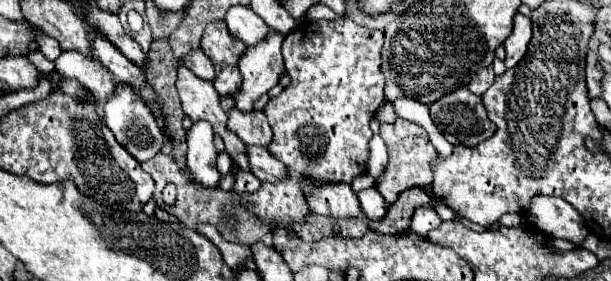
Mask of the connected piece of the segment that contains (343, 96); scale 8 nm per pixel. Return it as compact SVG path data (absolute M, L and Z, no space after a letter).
M346 16L334 22L300 22L286 36L282 44L282 54L286 70L290 74L290 84L282 90L280 96L268 100L268 104L264 106L264 114L270 120L274 132L274 138L266 148L286 166L290 180L300 182L302 178L310 178L318 184L352 184L356 176L366 174L366 162L370 156L368 142L372 138L370 120L384 104L386 78L380 70L382 44L384 32L358 26Z

